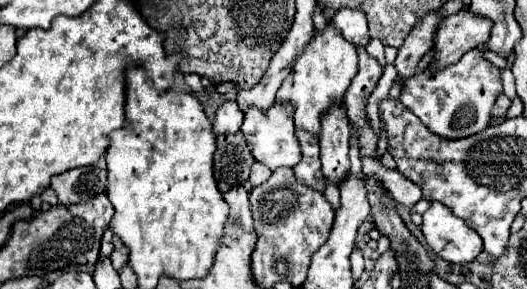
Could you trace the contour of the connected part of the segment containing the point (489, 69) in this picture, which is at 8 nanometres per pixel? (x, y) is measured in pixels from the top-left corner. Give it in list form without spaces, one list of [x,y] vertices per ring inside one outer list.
[[[481,50],[467,52],[457,64],[443,70],[417,72],[401,92],[401,104],[437,136],[459,140],[489,126],[493,100],[501,94],[499,68],[483,58]]]

